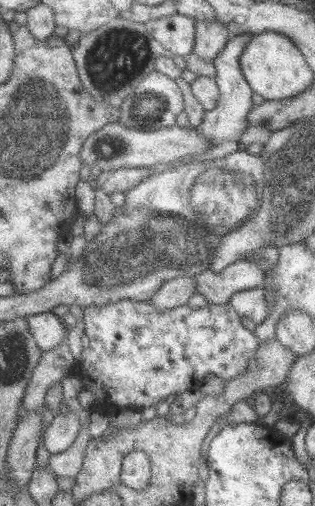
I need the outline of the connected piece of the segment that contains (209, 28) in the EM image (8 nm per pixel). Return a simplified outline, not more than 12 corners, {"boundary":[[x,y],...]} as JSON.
{"boundary":[[217,20],[194,23],[191,52],[213,61],[231,35]]}

